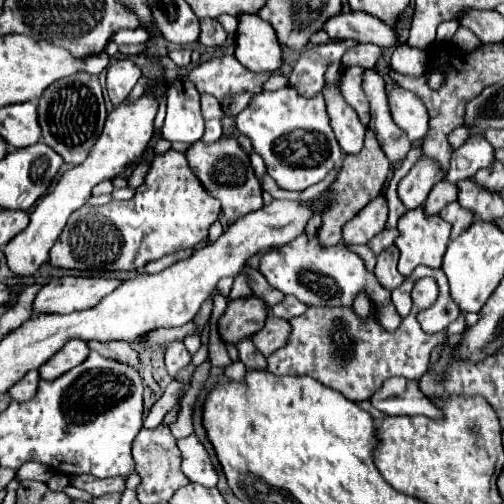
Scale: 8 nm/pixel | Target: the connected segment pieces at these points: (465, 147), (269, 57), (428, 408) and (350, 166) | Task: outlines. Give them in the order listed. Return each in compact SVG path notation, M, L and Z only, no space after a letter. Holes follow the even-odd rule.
M470 136L460 148L452 152L450 168L446 172L448 182L472 178L480 168L488 168L494 162L494 148L484 136Z
M256 14L240 16L240 26L236 32L236 58L252 72L280 70L284 56L274 28Z
M390 378L384 382L380 392L370 398L372 406L388 416L406 414L416 416L424 414L430 418L440 418L442 412L420 392L418 382L404 380L404 378Z
M368 130L362 150L358 154L346 154L336 170L338 170L336 180L328 188L332 192L334 204L328 204L328 208L324 208L322 226L318 230L318 238L320 238L322 246L334 246L334 244L342 242L342 226L348 220L352 220L370 200L374 200L382 192L382 188L388 180L390 164L388 164L388 158L384 156L384 152L380 150L380 144L376 140L374 132ZM368 192L370 192L370 196L368 196Z

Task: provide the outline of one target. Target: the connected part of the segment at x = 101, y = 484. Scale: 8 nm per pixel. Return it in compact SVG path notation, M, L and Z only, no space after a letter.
M70 476L70 484L92 496L104 496L110 492L124 492L124 476L96 478L96 476Z

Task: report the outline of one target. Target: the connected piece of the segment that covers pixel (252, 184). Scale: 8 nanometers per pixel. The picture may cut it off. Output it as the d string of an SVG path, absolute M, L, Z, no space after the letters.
M224 136L212 144L204 144L202 140L198 140L196 144L190 144L190 148L184 152L184 156L186 156L192 172L196 174L196 178L202 182L202 186L214 198L220 200L222 214L230 224L236 222L240 216L246 216L248 212L262 206L260 180L256 178L250 158L244 152L244 148L238 144L236 138Z

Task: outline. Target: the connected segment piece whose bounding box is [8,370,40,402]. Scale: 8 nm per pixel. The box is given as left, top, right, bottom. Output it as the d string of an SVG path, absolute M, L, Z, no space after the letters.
M32 370L28 372L22 380L18 380L12 388L8 388L8 394L18 400L18 402L26 402L30 400L34 394L36 394L36 384L38 384L40 376L38 376L38 370Z

